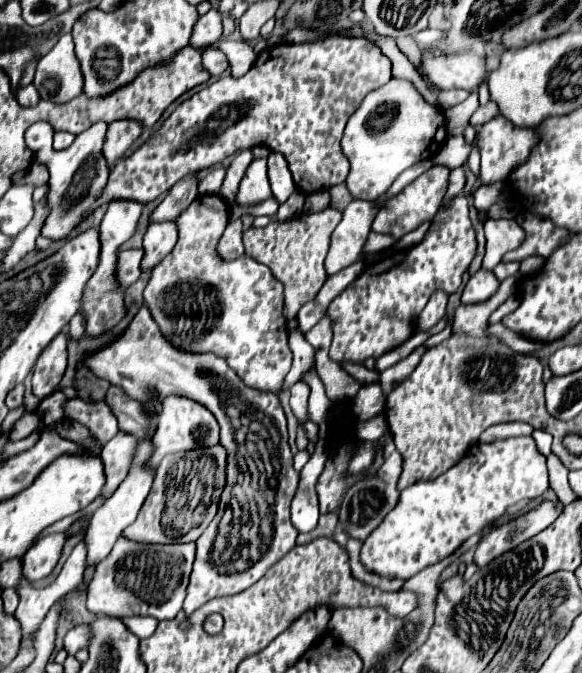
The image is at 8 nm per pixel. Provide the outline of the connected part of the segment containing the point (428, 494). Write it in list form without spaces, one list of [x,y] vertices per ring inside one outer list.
[[[514,437],[494,443],[478,443],[472,449],[468,449],[466,455],[440,477],[418,481],[402,491],[398,505],[384,517],[384,521],[364,541],[360,553],[362,563],[378,575],[410,579],[424,567],[434,565],[440,559],[454,553],[470,535],[480,533],[486,523],[500,519],[508,507],[516,505],[522,499],[540,497],[548,488],[546,459],[544,455],[538,453],[532,437]]]

